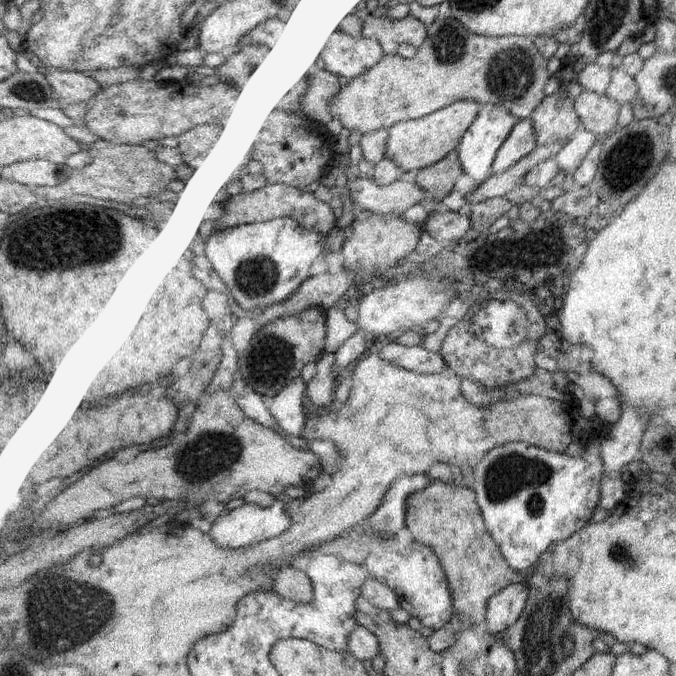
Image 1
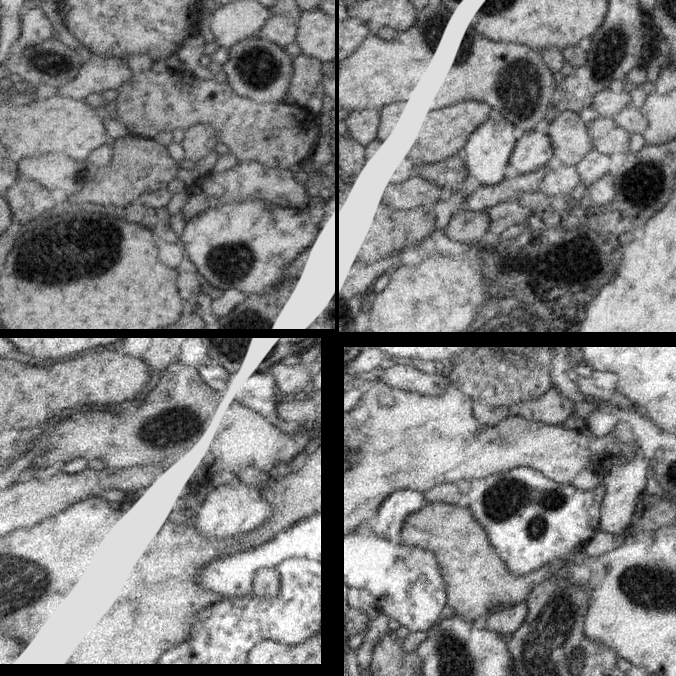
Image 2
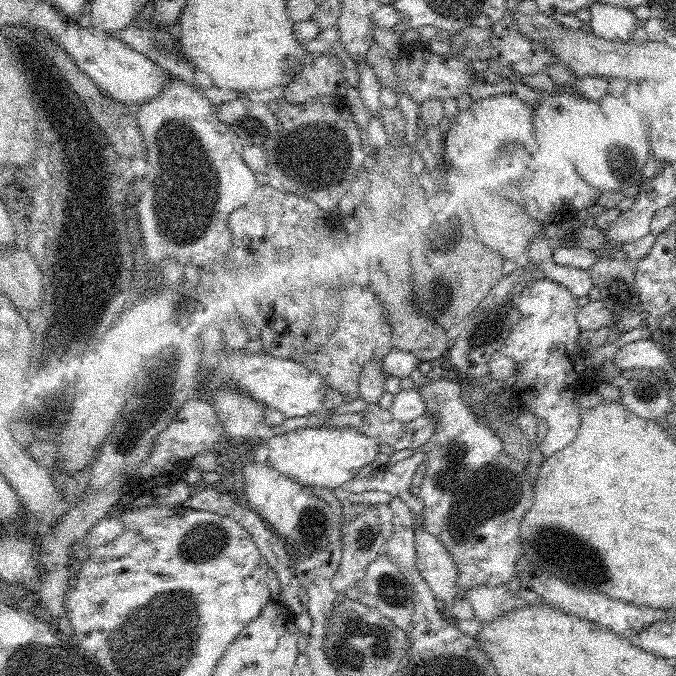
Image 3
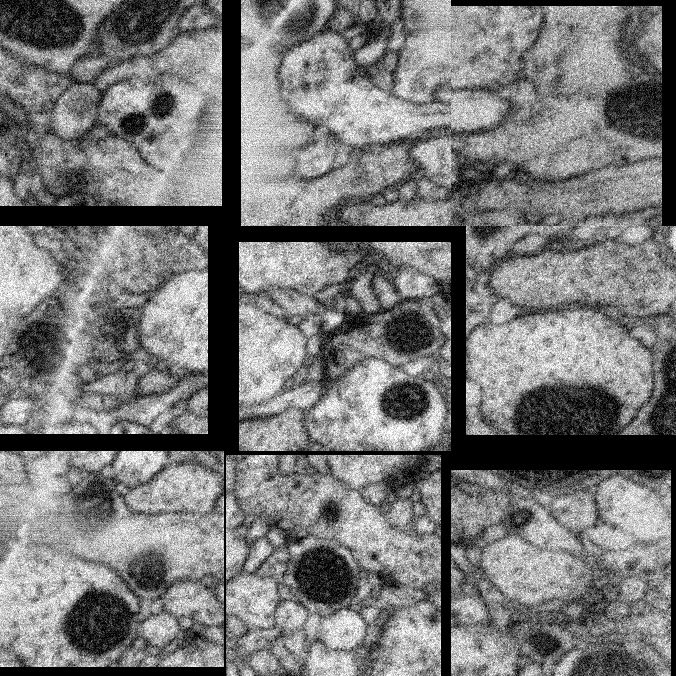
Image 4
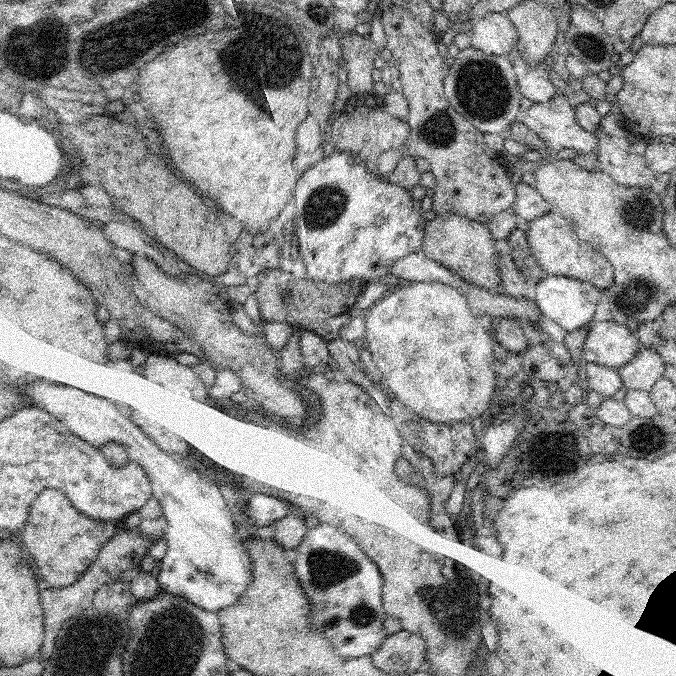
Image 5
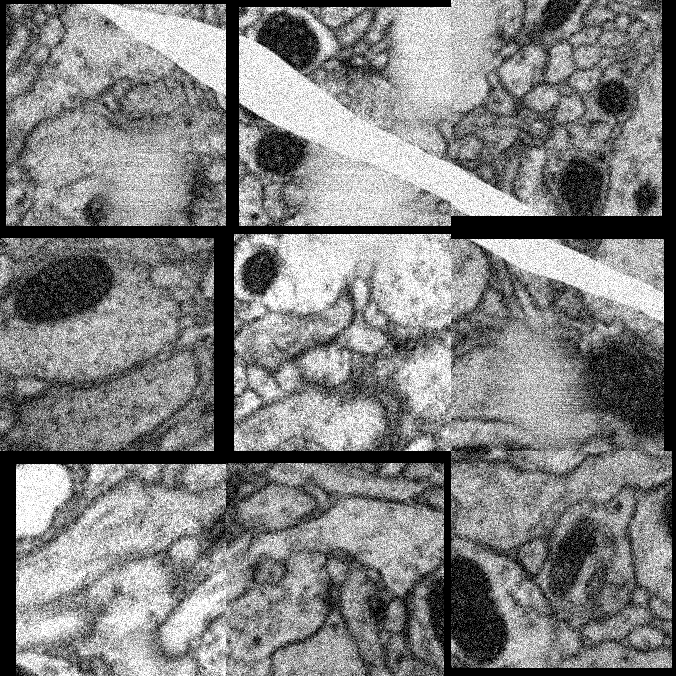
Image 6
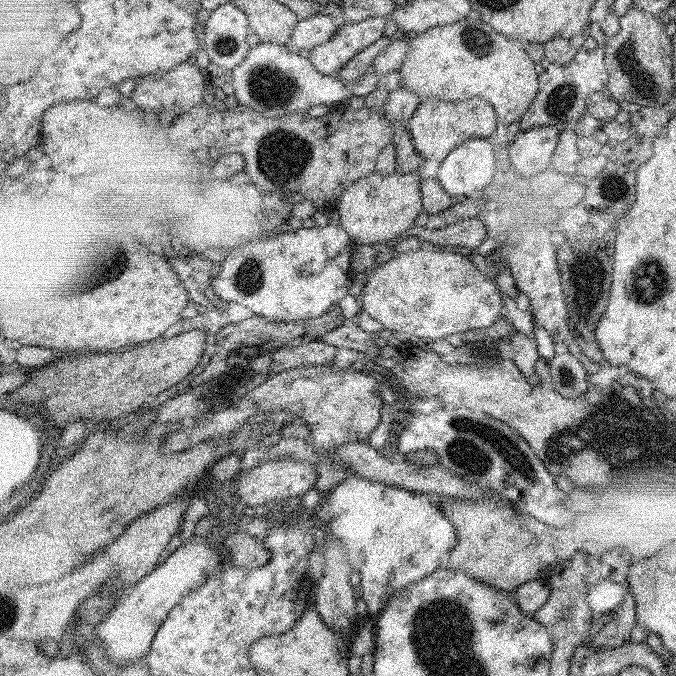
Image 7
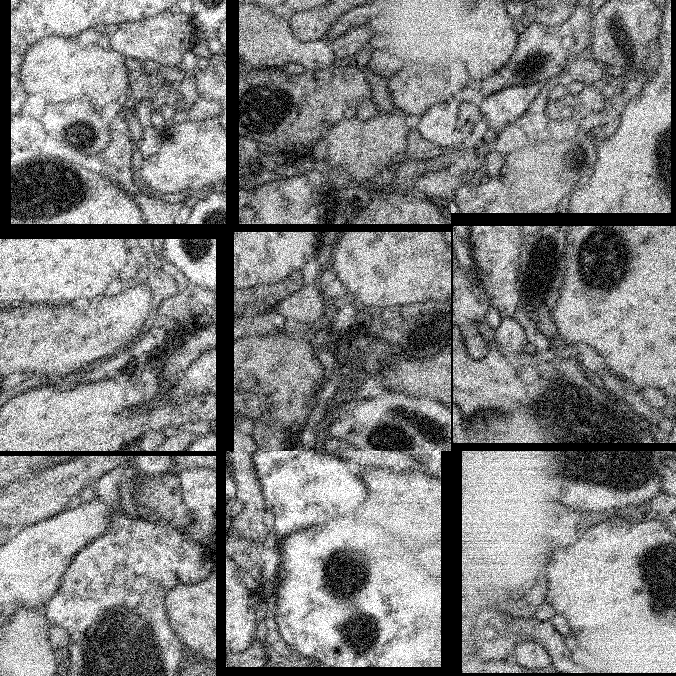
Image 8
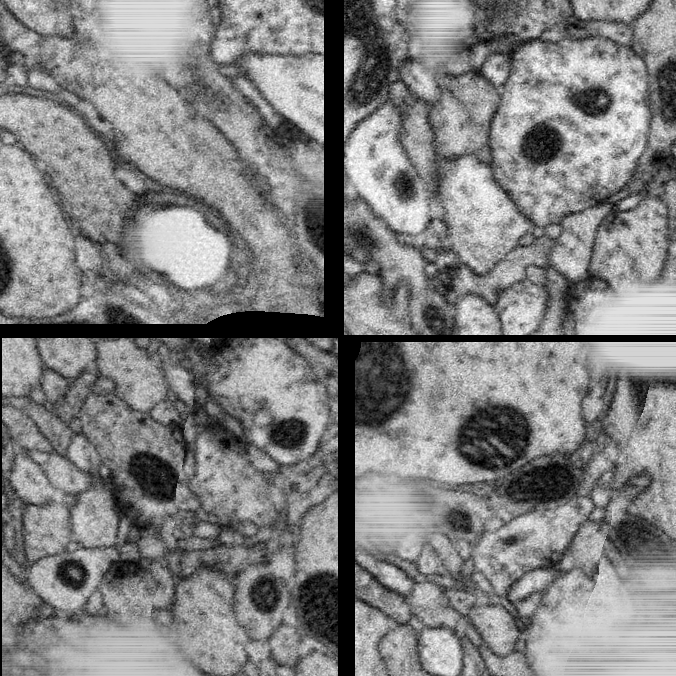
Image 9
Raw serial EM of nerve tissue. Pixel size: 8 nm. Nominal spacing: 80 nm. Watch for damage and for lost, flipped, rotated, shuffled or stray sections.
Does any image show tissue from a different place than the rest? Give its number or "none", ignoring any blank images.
3

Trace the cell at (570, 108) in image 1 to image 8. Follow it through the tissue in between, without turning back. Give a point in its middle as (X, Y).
(536, 122)

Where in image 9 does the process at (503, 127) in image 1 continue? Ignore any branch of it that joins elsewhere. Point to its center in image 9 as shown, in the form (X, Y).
(441, 650)

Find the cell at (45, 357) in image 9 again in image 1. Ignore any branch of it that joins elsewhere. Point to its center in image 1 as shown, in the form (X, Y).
(418, 145)

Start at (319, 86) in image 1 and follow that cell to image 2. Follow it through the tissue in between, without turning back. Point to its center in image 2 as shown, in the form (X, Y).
(307, 76)

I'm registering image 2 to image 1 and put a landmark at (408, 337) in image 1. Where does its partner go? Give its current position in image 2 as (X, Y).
(423, 362)

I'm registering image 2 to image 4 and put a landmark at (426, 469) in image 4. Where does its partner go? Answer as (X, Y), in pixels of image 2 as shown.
(174, 193)

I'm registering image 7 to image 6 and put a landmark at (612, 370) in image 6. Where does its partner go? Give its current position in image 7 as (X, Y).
(610, 414)

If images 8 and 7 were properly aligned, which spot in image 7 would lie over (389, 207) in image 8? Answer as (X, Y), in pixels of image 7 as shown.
(411, 261)

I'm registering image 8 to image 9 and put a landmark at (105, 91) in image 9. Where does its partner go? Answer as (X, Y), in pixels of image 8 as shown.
(116, 390)

